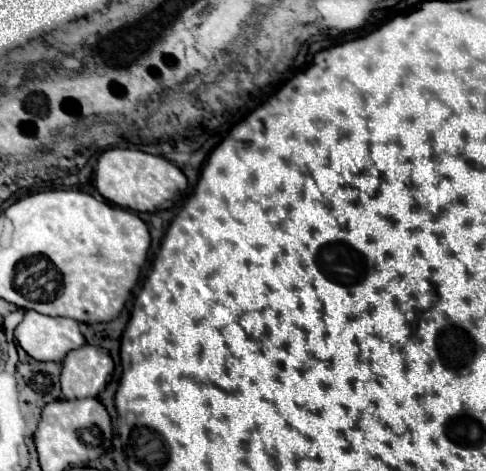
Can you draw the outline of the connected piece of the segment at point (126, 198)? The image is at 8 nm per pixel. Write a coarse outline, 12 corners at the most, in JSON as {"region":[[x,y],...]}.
{"region":[[129,148],[97,160],[105,200],[137,212],[171,208],[187,178]]}

